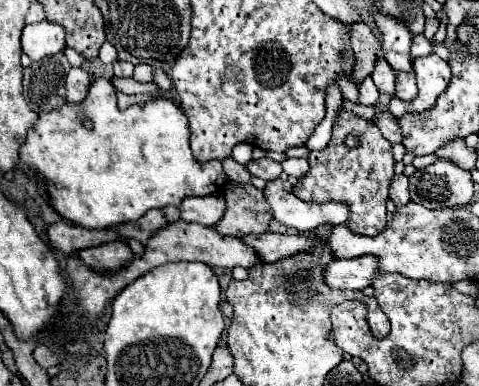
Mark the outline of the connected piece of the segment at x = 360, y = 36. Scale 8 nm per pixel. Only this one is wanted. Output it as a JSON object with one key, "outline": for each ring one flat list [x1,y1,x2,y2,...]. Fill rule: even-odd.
{"outline":[[364,22,352,24,348,28,350,28,350,54,354,56,354,70,350,78,356,86,360,86,364,78,372,74,372,66,376,62,380,40,372,34,372,30]]}

